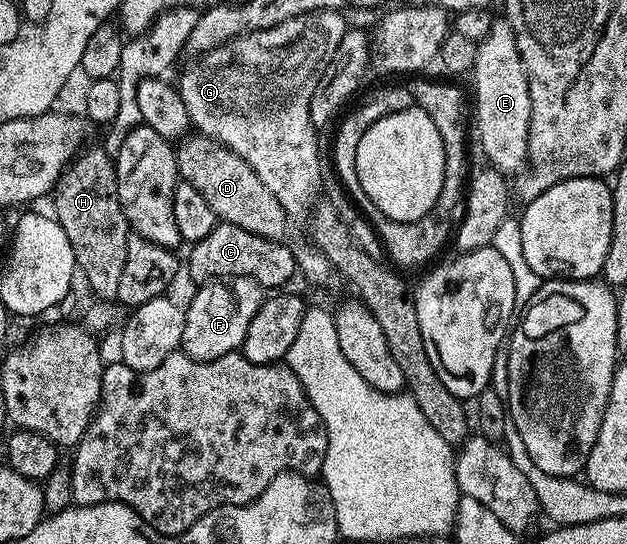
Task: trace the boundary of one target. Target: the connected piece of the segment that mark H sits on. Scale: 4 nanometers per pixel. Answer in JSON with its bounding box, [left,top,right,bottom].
[52,148,132,301]

